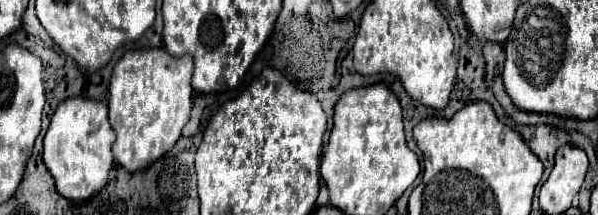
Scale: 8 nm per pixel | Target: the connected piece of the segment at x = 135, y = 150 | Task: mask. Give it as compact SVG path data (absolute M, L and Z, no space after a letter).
M164 48L126 52L114 66L108 86L108 118L116 132L112 154L126 170L142 170L164 156L180 138L192 108L192 56L170 56Z

